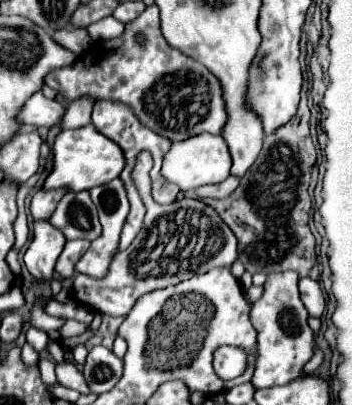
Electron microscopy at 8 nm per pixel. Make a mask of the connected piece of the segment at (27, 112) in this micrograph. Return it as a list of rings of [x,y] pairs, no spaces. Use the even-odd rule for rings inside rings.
[[[35,92],[25,106],[21,108],[21,112],[17,114],[17,122],[19,124],[29,124],[29,126],[59,126],[61,118],[63,118],[65,110],[63,104],[57,100],[47,100],[41,92]]]

